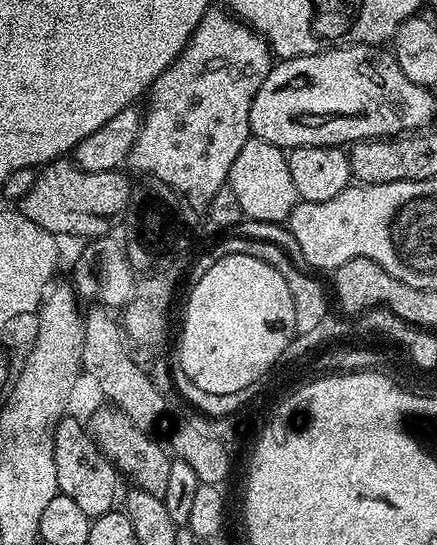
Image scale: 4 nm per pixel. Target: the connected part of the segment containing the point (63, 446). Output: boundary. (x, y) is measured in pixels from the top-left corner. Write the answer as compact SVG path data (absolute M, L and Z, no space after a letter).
M65 414L60 419L54 434L54 466L58 470L59 495L72 499L89 518L95 518L117 507L118 473L93 440L89 425L72 415Z

